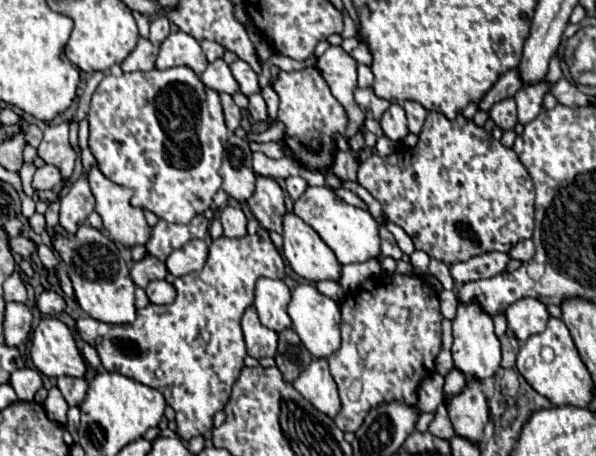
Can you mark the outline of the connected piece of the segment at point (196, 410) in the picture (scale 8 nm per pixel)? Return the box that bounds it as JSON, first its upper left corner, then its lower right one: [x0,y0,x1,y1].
[76,228,284,440]

